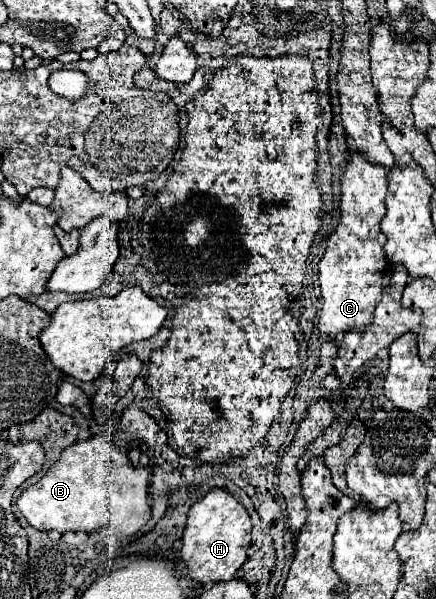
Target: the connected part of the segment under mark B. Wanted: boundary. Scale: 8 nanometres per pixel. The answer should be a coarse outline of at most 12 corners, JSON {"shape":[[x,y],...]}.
{"shape":[[157,422],[75,442],[17,500],[37,530],[149,522]]}

